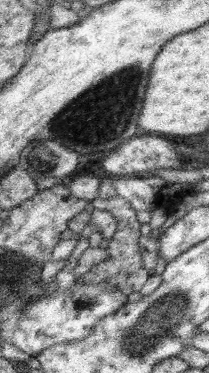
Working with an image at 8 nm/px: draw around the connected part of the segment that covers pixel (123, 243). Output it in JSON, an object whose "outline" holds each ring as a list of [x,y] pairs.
{"outline":[[[117,196],[108,199],[96,197],[90,201],[90,205],[94,209],[112,214],[116,218],[117,228],[105,248],[107,258],[90,271],[76,277],[76,282],[107,283],[113,288],[119,289],[124,296],[130,295],[134,291],[137,292],[146,283],[148,272],[142,267],[142,258],[139,254],[137,239],[140,237],[138,231],[140,223],[136,220],[135,212],[124,199]]]}

